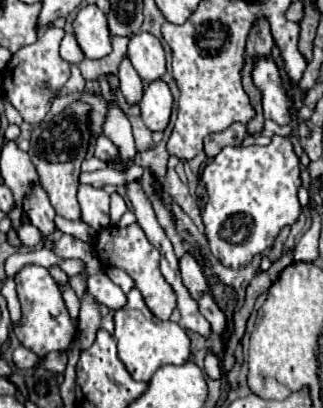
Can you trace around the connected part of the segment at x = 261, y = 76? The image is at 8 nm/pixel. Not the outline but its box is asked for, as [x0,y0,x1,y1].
[253,57,291,125]

